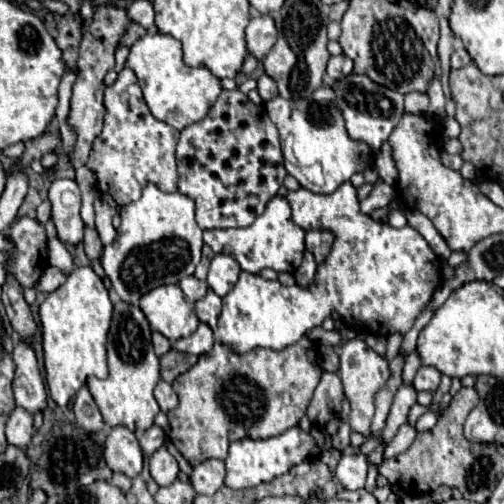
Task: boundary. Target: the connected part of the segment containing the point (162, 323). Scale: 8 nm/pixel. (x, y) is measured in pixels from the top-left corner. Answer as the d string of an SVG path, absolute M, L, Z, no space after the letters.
M164 284L140 298L140 308L146 314L150 328L164 334L170 342L188 338L200 320L194 312L194 304L184 298L180 286Z

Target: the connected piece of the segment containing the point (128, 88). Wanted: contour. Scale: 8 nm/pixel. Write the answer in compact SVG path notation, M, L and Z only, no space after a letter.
M124 68L116 82L106 88L104 106L104 130L94 140L88 160L88 168L96 174L98 190L110 192L120 206L140 198L142 188L148 182L154 182L164 192L174 192L178 182L174 158L178 132L150 114L132 70Z

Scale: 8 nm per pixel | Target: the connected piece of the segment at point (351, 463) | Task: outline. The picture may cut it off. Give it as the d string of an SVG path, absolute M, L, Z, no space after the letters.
M344 454L336 466L336 478L344 490L360 490L366 482L368 460L364 454Z

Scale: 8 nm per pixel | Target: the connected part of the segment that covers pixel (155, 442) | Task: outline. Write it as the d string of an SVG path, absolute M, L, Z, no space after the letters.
M152 426L152 428L148 428L142 436L140 436L140 446L142 446L142 450L144 450L144 454L154 454L160 446L164 446L164 442L166 442L166 434L164 434L164 430L160 428L160 426Z

